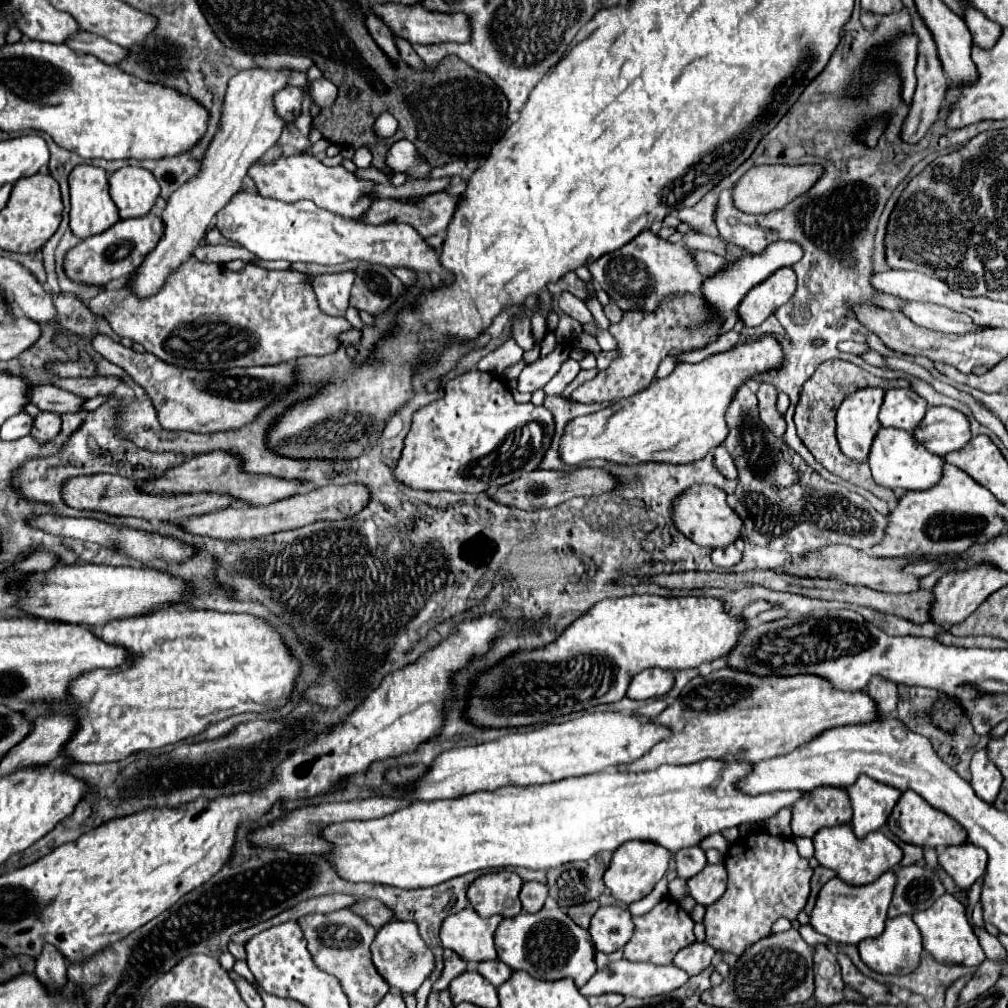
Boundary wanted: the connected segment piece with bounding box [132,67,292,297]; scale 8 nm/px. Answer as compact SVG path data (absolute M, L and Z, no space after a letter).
M254 67L240 71L230 79L222 109L220 131L216 133L214 141L206 151L202 171L170 195L168 205L162 211L166 231L156 249L148 253L140 269L136 269L136 275L132 279L136 295L140 297L154 295L164 285L168 273L178 269L178 265L182 265L194 253L212 217L232 199L232 195L236 195L236 191L242 189L242 179L248 175L250 167L278 141L286 123L276 113L274 93L288 85L290 75L292 69L288 67L284 69Z

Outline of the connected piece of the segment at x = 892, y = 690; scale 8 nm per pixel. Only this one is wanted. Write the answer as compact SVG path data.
M874 675L870 679L868 693L870 693L872 699L876 699L878 709L880 709L882 715L890 715L896 709L896 703L899 701L896 683L892 683L892 681L888 681L888 679L880 677L880 675Z

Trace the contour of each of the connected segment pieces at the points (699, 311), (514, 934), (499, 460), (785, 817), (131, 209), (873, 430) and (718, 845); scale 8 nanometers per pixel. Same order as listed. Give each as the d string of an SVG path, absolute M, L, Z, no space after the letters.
M684 293L674 297L664 297L656 311L624 311L620 323L610 327L612 337L618 343L618 355L610 363L608 369L600 371L592 381L580 385L572 399L580 403L602 403L602 401L618 401L622 397L630 397L642 389L646 389L664 357L672 351L700 351L708 347L714 339L720 337L724 325L724 317L718 315L704 295Z
M540 909L538 913L522 911L516 917L502 919L494 939L498 959L514 971L526 971L534 979L548 981L570 977L578 987L582 987L592 977L592 973L596 973L594 945L590 941L590 933L576 925L560 909Z
M478 369L450 379L444 397L420 407L396 467L396 479L412 489L482 493L536 471L554 437L552 413L534 403L516 403L506 381Z
M782 809L776 817L772 817L772 821L766 823L766 831L770 835L778 835L778 837L786 837L790 839L792 837L792 831L790 831L790 811Z
M122 167L110 175L110 197L122 219L142 217L154 207L158 195L160 185L148 169Z
M868 387L846 397L836 415L836 437L844 455L854 461L868 461L872 441L880 429L878 411L884 391Z
M714 833L714 835L710 835L710 837L706 837L706 839L702 839L700 841L700 847L706 851L706 849L716 849L716 851L720 851L722 855L728 851L728 847L730 847L730 841L726 839L726 837L722 837L722 833Z

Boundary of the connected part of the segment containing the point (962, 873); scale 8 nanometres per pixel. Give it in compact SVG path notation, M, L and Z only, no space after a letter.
M972 843L938 849L938 865L954 879L962 889L968 889L982 873L986 873L988 853Z

